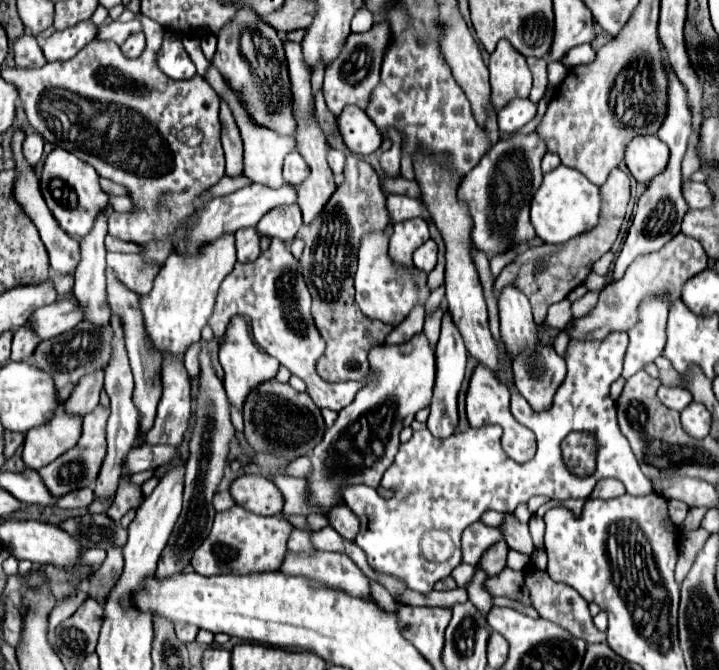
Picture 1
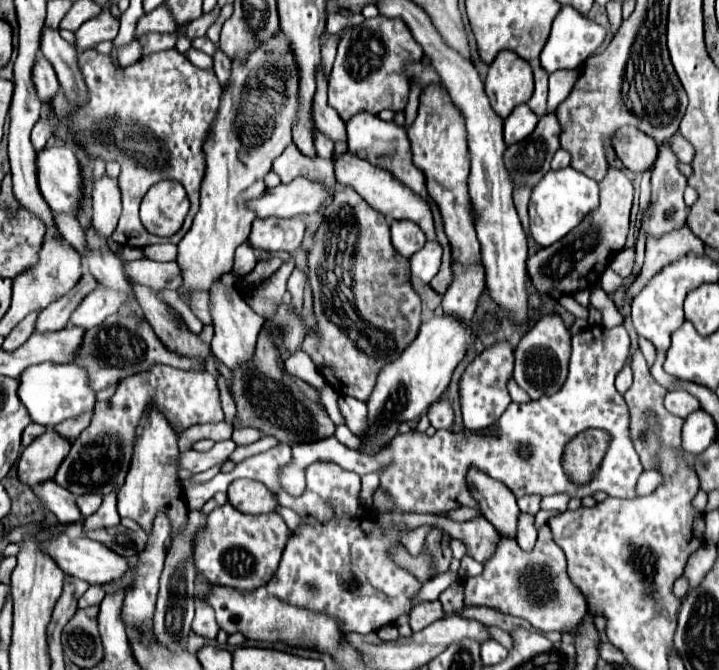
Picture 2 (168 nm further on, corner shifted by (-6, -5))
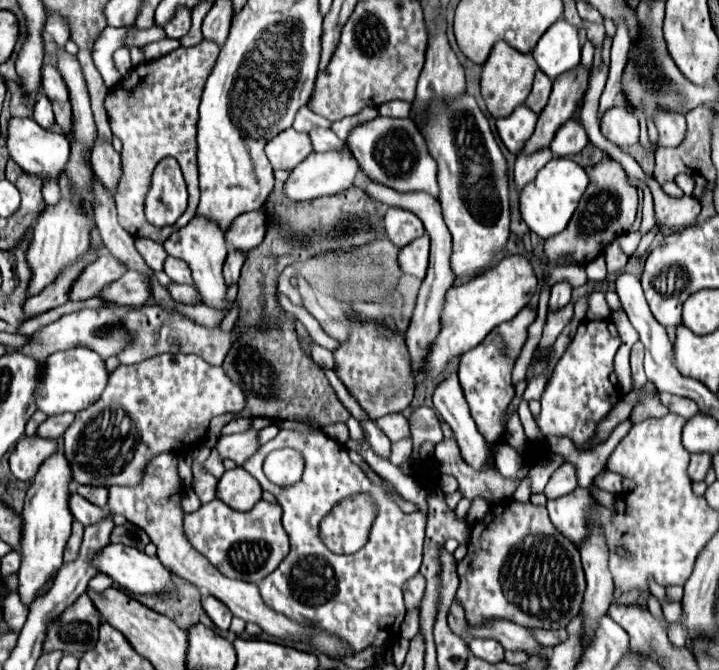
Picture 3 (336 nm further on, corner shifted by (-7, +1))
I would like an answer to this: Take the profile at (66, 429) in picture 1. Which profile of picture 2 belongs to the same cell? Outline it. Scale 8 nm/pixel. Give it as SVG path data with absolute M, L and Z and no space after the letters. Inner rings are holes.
M47 429L21 453L17 463L19 479L29 487L53 479L63 457L67 457L69 447L71 443L67 439L59 437L53 429Z

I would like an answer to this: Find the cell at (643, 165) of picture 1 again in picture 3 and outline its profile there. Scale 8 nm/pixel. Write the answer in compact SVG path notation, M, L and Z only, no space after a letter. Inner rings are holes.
M612 107L604 117L602 117L602 135L616 143L618 147L630 147L638 143L640 137L640 123L638 119L626 111L624 107Z

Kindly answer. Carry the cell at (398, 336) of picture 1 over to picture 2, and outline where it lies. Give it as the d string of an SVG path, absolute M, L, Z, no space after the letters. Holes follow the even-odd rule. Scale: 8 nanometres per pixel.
M391 221L391 243L401 257L409 259L415 251L425 245L425 241L427 239L423 237L419 225L411 221Z

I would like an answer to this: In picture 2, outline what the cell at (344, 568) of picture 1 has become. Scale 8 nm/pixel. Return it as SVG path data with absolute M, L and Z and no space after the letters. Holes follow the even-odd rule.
M279 443L265 453L241 461L231 473L217 473L207 483L189 485L185 501L189 509L201 509L217 491L227 491L237 477L261 481L279 505L293 509L301 517L301 525L289 533L279 569L267 583L267 593L295 607L337 619L343 633L355 631L365 635L395 623L399 615L411 609L411 599L421 589L419 579L393 559L393 547L401 543L399 533L409 529L405 525L381 527L369 509L359 503L361 477L331 461L317 461L307 467L307 489L301 497L283 493L277 471L287 461L291 461L291 447Z

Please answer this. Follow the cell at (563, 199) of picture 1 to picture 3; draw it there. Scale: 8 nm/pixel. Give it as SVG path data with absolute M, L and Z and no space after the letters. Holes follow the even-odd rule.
M552 159L550 163L546 163L546 167L540 169L538 177L532 183L528 183L520 193L520 213L526 225L530 227L530 231L542 239L548 239L564 231L588 183L590 181L588 181L584 167L574 163L572 159Z

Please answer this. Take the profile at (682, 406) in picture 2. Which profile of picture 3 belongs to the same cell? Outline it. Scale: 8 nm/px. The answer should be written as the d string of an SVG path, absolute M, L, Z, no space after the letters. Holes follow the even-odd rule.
M660 393L660 401L670 409L670 413L676 413L684 419L690 419L692 415L698 413L698 407L696 407L696 403L692 403L692 399L680 399L678 395Z

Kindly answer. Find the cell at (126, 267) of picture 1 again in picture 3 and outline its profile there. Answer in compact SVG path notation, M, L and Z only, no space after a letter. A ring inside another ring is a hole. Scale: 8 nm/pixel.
M168 257L164 263L164 271L166 275L174 281L174 283L186 283L192 285L192 277L190 277L190 269L182 259L176 257Z

